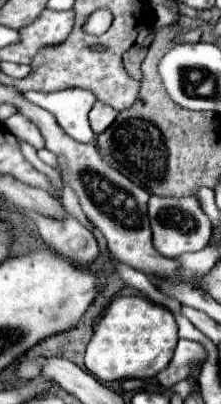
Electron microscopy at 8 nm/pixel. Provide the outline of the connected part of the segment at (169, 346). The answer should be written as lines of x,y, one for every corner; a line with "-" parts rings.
120,296
98,322
88,342
84,364
90,374
104,382
126,378
152,378
170,364
178,342
178,328
168,308
146,300
144,296

